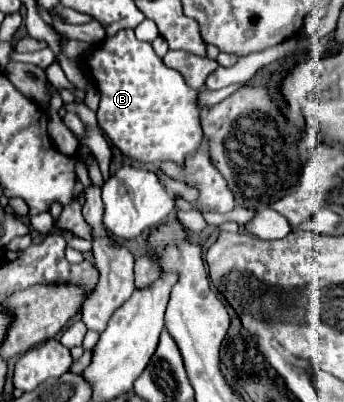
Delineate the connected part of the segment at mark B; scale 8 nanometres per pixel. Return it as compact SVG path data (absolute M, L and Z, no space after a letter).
M134 30L106 36L82 58L82 66L100 92L98 124L122 154L150 164L174 162L178 166L202 146L200 90L186 84L182 74L168 68L150 42L140 42Z

